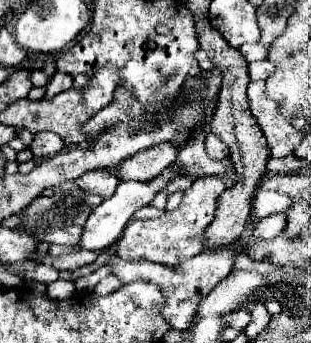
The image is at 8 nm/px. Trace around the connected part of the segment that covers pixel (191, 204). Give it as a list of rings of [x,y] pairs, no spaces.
[[[217,177],[197,179],[185,193],[175,211],[167,211],[163,217],[139,221],[131,219],[117,241],[117,255],[125,261],[153,261],[169,267],[177,267],[197,253],[205,251],[205,229],[211,225],[217,209],[217,199],[225,191],[225,183]]]

